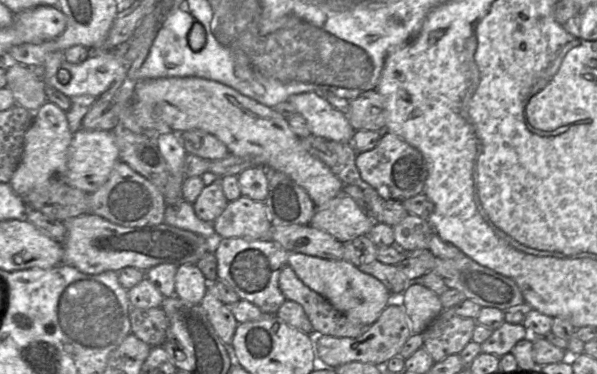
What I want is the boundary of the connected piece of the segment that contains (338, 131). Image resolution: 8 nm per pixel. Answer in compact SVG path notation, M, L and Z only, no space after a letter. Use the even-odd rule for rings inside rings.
M305 92L292 95L287 101L305 118L312 135L339 143L352 142L355 130L349 120L323 95Z

